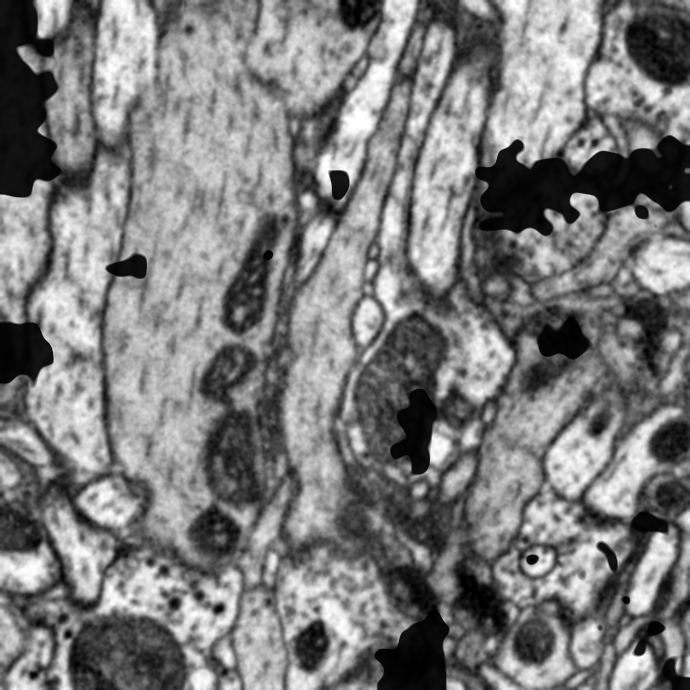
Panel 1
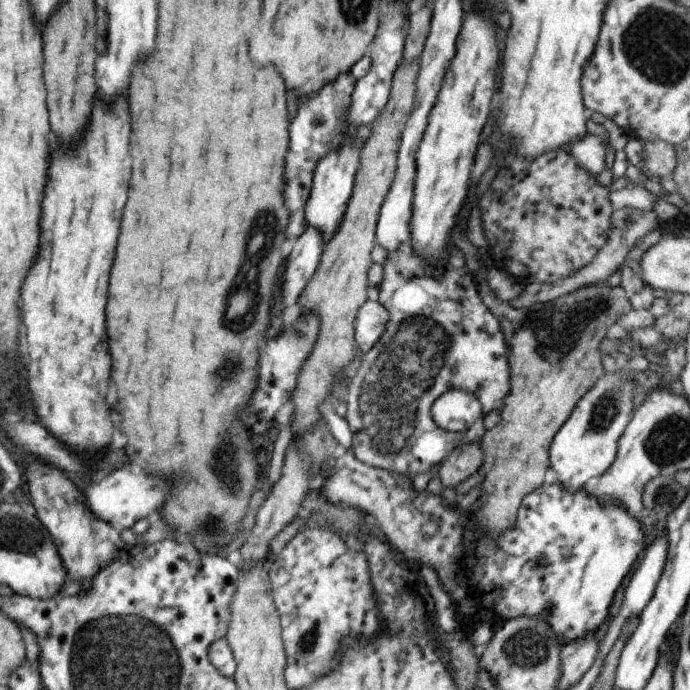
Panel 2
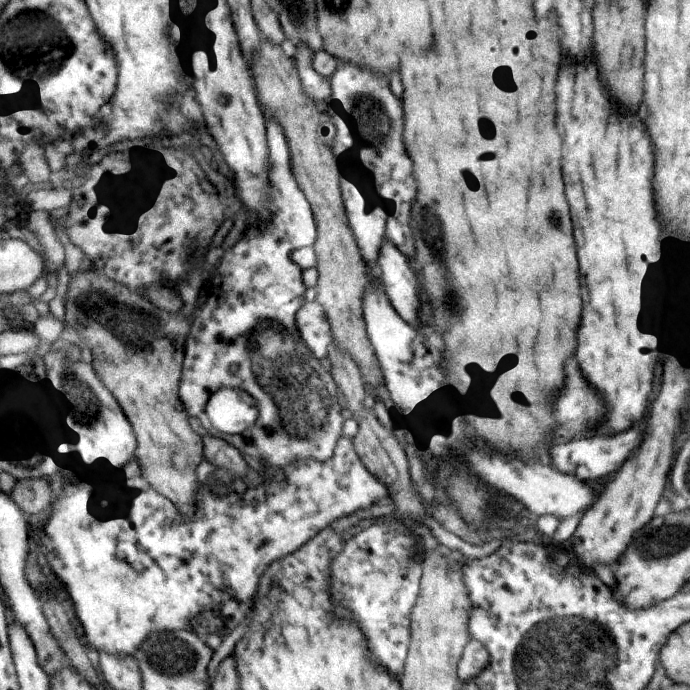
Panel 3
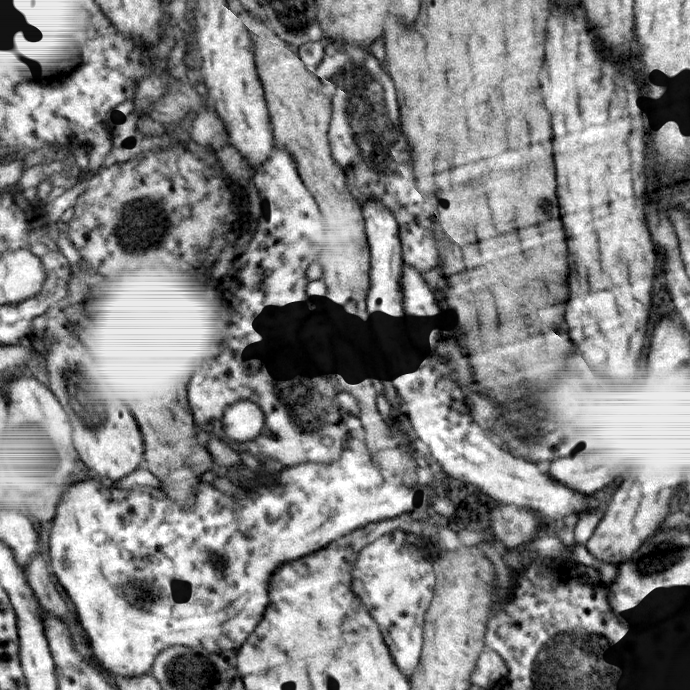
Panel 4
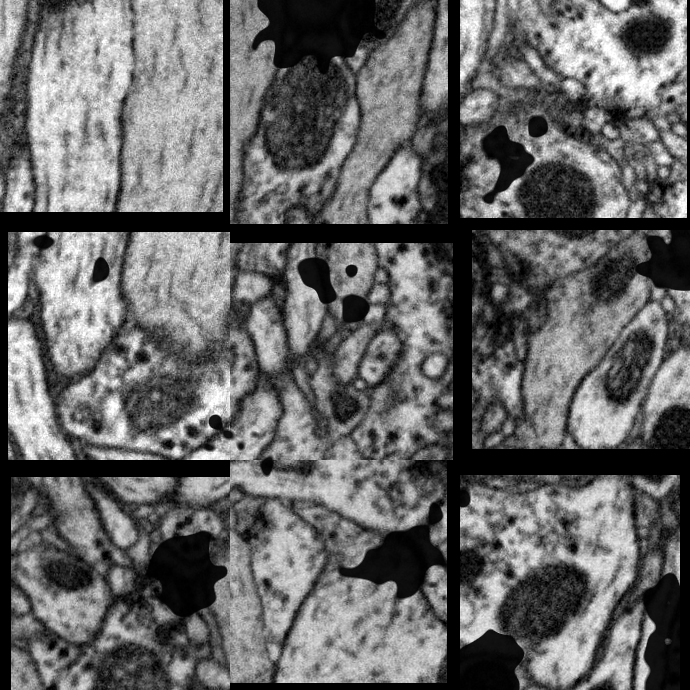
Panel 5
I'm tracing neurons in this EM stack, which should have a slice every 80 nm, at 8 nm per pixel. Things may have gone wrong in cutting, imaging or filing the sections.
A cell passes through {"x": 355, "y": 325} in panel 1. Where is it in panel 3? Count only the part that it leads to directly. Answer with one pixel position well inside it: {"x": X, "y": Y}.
{"x": 313, "y": 321}

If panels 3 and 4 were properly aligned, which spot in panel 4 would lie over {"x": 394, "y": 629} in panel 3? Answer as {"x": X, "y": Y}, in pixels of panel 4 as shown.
{"x": 404, "y": 639}

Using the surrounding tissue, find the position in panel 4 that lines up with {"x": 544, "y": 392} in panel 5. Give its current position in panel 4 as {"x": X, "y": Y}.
{"x": 166, "y": 413}

